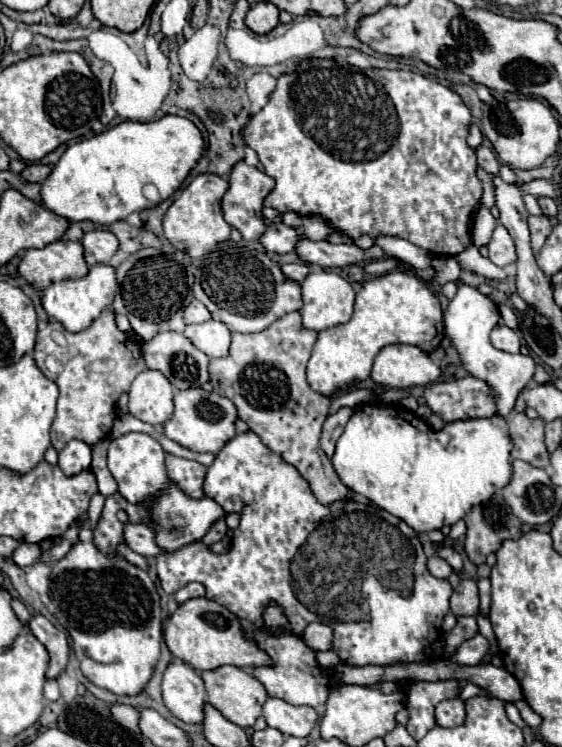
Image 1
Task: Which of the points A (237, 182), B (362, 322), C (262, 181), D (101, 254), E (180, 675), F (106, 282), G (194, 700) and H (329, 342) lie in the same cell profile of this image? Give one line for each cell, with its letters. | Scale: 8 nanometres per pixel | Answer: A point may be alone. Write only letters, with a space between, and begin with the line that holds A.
A C
B H
D
E G
F

